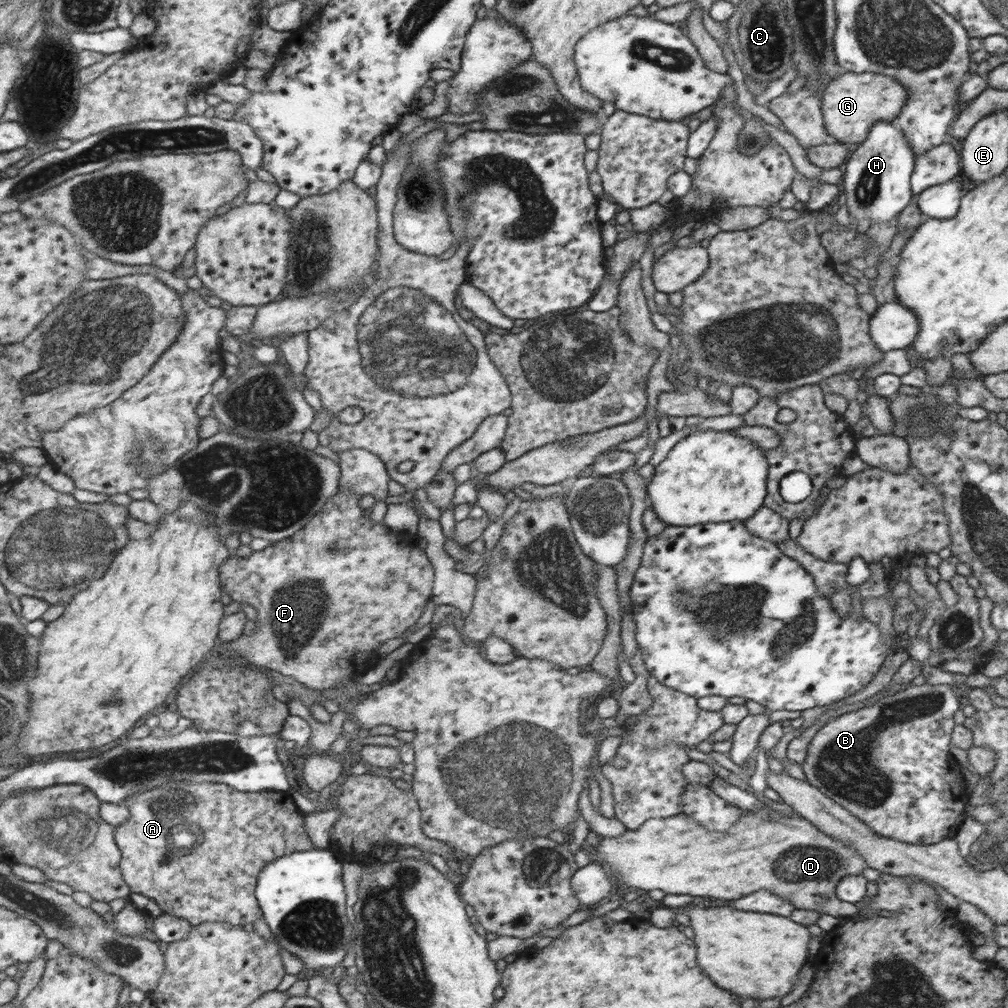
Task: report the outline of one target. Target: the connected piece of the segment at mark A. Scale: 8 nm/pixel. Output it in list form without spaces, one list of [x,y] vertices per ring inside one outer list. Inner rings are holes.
[[[179,782],[170,783],[170,786],[158,786],[150,788],[145,792],[140,792],[126,800],[125,804],[130,808],[131,816],[125,824],[119,825],[116,830],[116,840],[122,849],[124,859],[124,877],[127,884],[136,893],[143,894],[154,900],[164,913],[186,918],[193,925],[199,925],[206,922],[229,923],[235,926],[245,926],[253,924],[259,918],[264,918],[263,909],[260,907],[256,888],[261,871],[267,864],[275,862],[282,856],[287,856],[292,852],[301,852],[302,850],[311,850],[315,847],[312,838],[309,836],[305,826],[304,813],[297,806],[293,796],[287,791],[263,791],[263,792],[241,792],[230,785],[223,783],[191,783]]]

